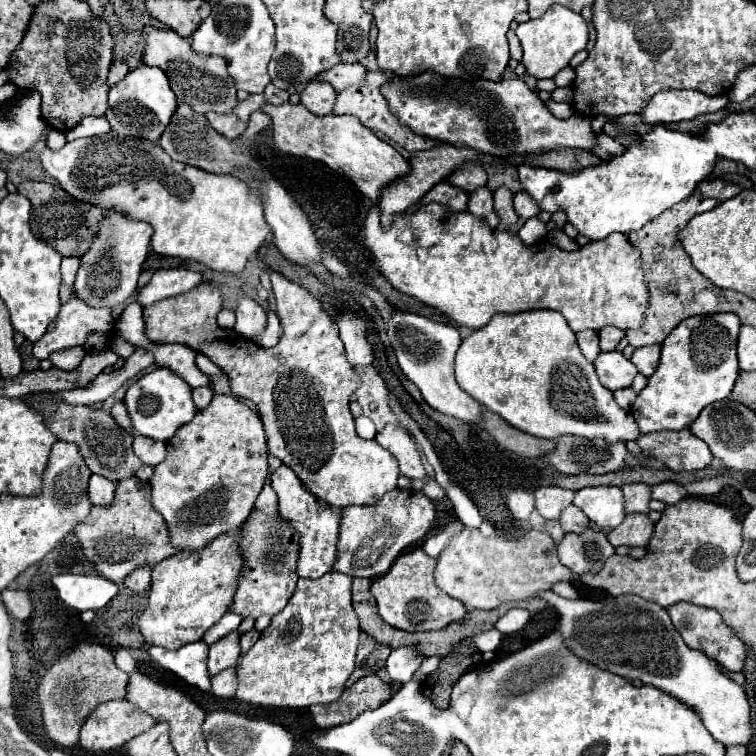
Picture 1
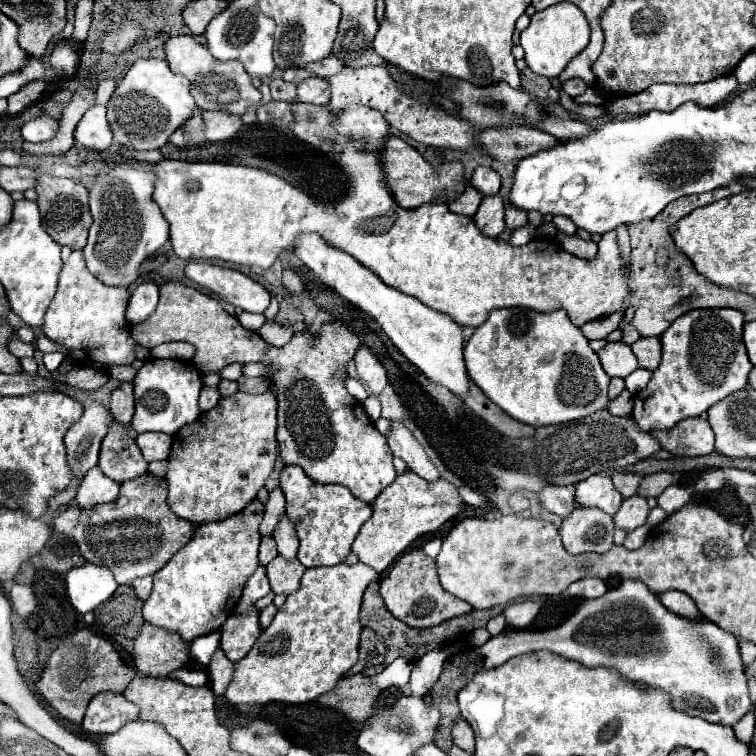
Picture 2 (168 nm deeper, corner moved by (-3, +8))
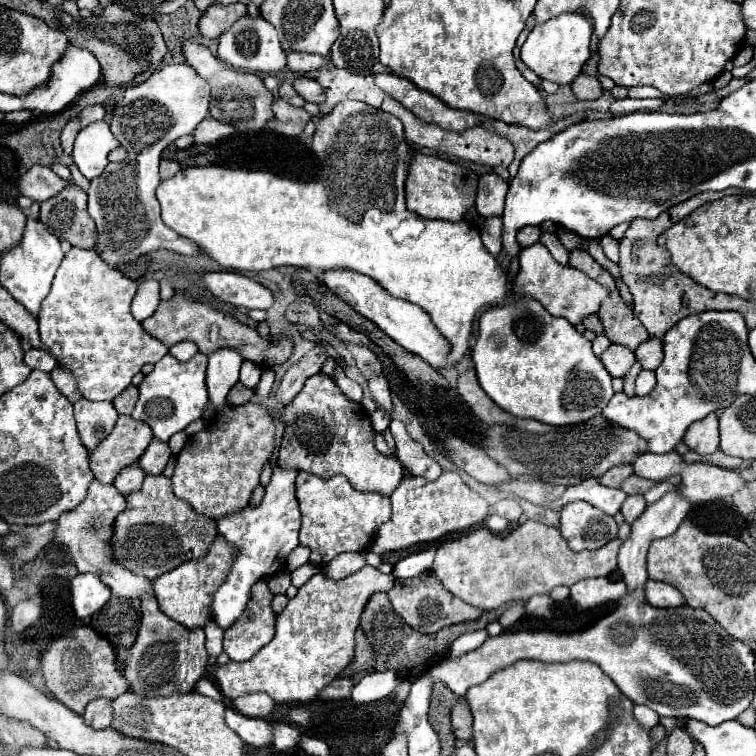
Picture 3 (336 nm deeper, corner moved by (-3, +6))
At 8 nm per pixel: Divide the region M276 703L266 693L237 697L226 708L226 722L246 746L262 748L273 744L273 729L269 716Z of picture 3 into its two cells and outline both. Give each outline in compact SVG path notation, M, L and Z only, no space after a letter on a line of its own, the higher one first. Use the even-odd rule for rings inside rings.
M253 693L237 697L230 702L230 707L235 708L244 717L269 719L276 703L266 693Z
M227 706L226 722L246 746L262 748L273 744L273 729L269 719L244 717L235 708Z

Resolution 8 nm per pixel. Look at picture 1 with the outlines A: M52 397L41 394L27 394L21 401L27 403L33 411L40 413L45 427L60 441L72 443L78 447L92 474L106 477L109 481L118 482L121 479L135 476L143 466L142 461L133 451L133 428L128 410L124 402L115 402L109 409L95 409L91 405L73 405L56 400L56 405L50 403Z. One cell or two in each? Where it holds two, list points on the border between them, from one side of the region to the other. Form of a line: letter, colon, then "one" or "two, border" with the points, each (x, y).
A: two, border (108, 409), (111, 416), (125, 430), (132, 432)

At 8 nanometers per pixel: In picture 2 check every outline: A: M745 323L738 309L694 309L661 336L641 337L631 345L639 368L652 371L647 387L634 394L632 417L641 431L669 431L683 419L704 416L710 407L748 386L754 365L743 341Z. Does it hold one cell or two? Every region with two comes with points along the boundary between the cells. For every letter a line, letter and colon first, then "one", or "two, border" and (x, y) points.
A: two, border (660, 336), (661, 358), (652, 372)

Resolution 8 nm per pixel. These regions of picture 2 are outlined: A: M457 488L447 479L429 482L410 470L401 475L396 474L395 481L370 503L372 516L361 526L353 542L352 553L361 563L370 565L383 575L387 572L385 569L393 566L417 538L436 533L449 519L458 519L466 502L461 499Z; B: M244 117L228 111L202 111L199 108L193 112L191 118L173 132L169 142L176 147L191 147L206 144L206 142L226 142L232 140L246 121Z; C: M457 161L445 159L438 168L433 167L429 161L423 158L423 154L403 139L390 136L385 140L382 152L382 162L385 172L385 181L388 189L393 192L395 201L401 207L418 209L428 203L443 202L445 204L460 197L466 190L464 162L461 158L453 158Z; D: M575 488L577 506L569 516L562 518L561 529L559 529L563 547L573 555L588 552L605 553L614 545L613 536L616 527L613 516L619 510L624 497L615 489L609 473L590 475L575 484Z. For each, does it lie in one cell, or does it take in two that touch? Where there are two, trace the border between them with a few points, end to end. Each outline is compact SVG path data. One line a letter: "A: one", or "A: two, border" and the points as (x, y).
A: one
B: two, border (202, 111), (200, 117), (202, 119), (204, 136), (208, 141)
C: one
D: two, border (577, 505), (596, 506), (612, 516)

